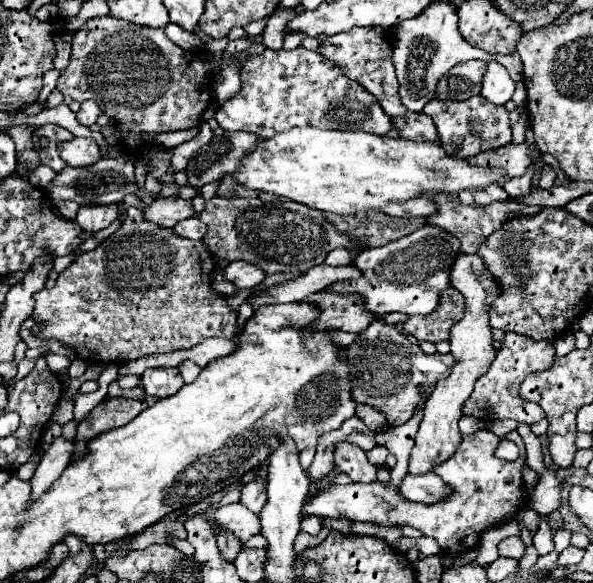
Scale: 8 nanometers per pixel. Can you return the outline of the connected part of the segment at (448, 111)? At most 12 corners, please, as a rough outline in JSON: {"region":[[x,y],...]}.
{"region":[[482,95],[432,99],[440,143],[466,159],[512,141],[508,109]]}

